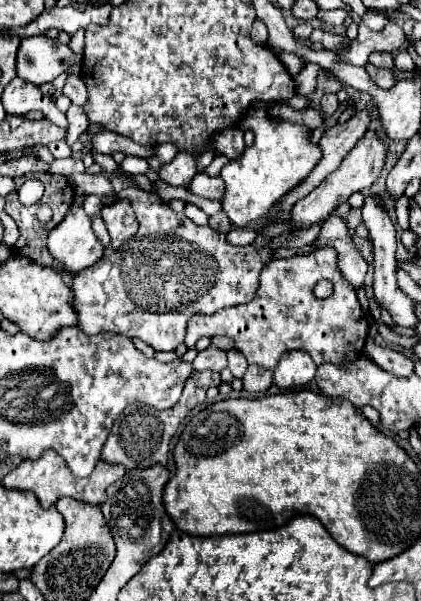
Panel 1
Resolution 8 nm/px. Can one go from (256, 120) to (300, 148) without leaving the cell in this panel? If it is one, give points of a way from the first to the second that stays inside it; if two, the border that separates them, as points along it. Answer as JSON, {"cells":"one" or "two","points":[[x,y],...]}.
{"cells":"one","points":[[278,137]]}

